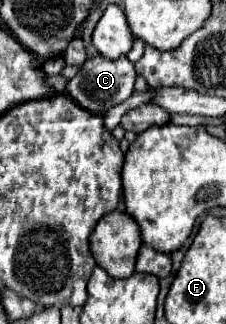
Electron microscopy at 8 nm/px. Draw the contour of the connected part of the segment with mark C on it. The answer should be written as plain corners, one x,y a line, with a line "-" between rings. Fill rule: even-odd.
94,56
84,60
80,66
80,72
66,84
66,94
76,100
76,104
92,114
104,114
112,106
124,102
134,92
134,80
136,80
134,64
128,62
126,56
120,56
118,60
110,60
104,56

